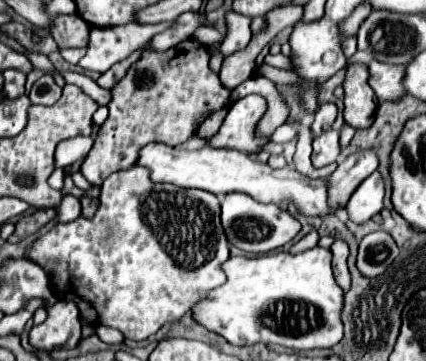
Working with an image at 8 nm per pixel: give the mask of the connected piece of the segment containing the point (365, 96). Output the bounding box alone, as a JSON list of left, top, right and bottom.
[344,62,376,128]

